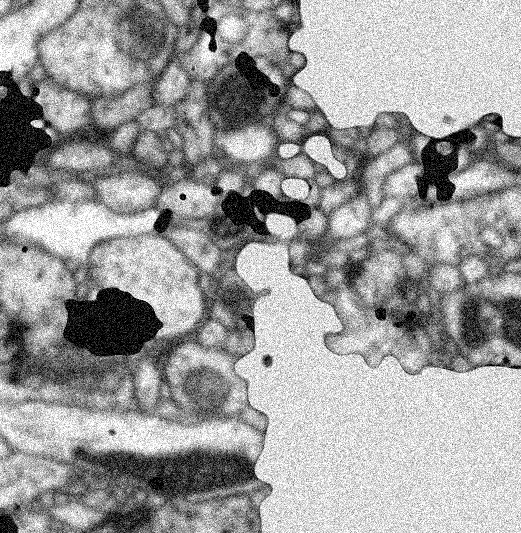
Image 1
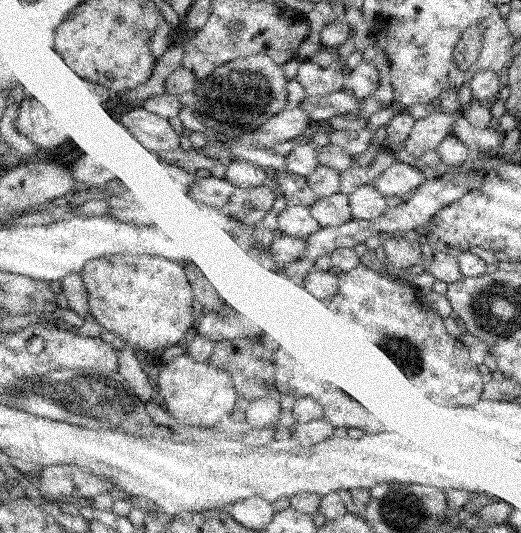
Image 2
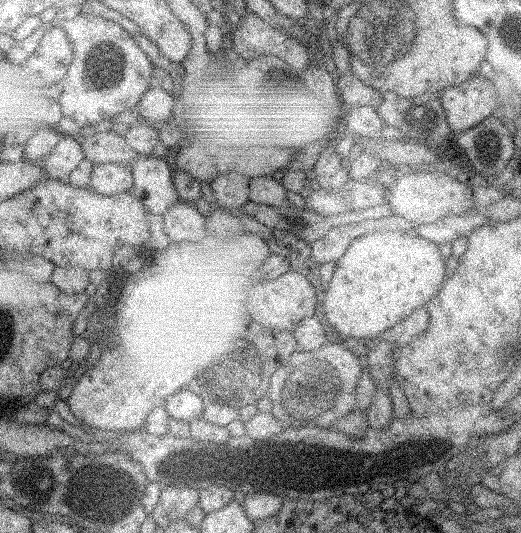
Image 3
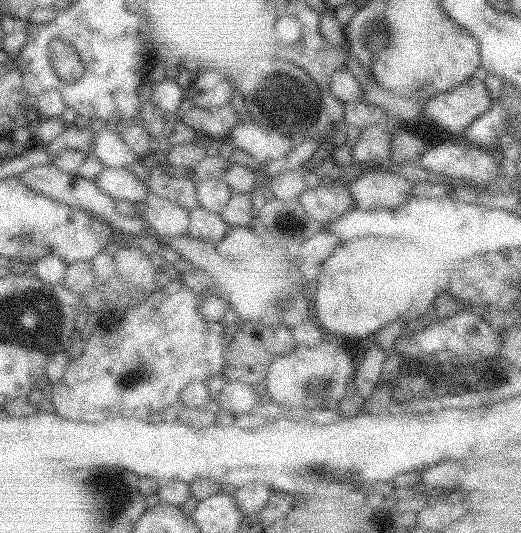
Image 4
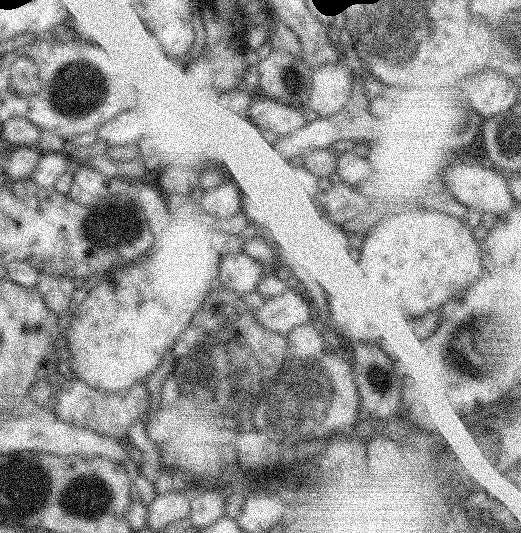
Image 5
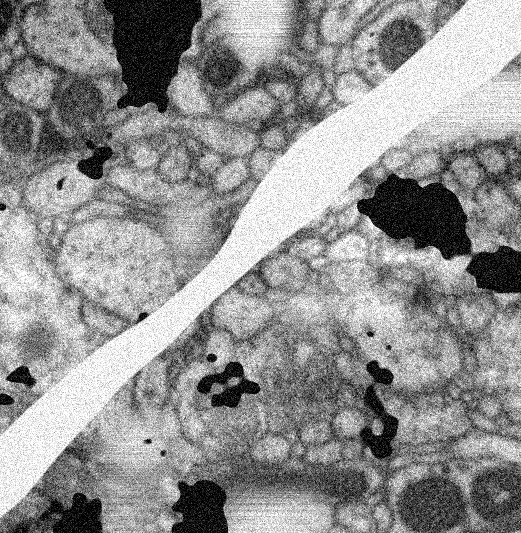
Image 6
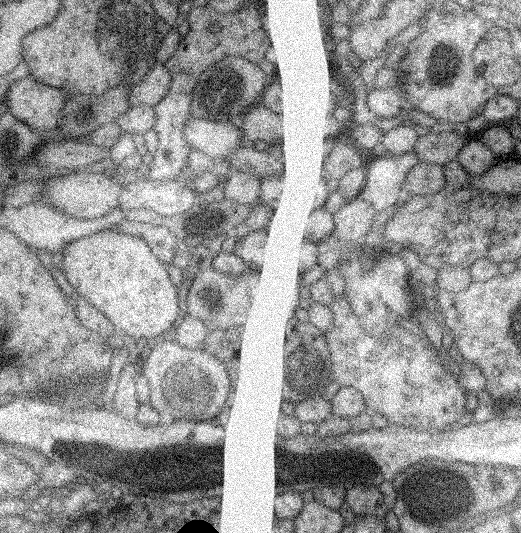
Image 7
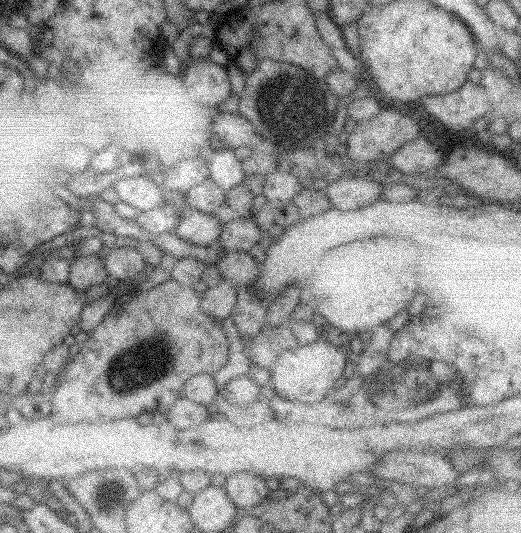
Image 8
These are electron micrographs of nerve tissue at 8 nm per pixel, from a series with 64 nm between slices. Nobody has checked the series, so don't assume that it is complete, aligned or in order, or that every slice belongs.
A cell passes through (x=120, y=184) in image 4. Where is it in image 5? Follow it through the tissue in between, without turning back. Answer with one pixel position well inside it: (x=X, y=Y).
(x=87, y=184)

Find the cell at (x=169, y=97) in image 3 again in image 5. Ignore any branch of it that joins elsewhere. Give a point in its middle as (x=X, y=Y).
(x=128, y=127)

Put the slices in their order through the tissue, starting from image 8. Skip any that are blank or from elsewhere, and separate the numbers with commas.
8, 2, 4, 1, 7, 3, 6, 5

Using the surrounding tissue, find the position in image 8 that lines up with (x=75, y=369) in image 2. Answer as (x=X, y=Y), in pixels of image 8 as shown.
(x=433, y=356)

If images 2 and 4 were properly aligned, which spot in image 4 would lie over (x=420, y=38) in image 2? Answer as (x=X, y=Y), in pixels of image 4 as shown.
(x=115, y=55)

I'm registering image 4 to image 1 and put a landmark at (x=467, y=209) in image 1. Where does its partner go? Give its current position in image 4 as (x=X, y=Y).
(x=53, y=209)

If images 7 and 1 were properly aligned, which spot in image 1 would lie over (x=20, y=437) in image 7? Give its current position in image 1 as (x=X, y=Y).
(x=32, y=437)

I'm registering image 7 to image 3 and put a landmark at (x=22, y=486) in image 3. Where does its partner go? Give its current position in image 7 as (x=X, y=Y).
(x=514, y=486)

